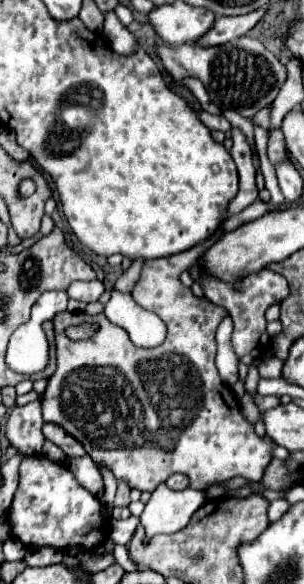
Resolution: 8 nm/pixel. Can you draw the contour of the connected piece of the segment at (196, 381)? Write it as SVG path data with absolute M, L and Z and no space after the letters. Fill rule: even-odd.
M256 200L250 208L240 212L238 216L228 216L222 220L220 228L202 244L192 246L186 252L172 254L170 258L156 258L146 260L140 280L132 288L132 298L150 312L158 312L164 320L168 334L166 342L156 348L136 348L128 332L116 324L112 324L106 316L96 314L90 316L86 312L58 312L52 318L54 332L56 332L56 356L58 368L54 376L48 380L46 392L42 394L44 406L44 422L52 422L62 426L72 438L76 438L86 454L96 462L106 466L116 480L126 482L130 488L140 492L154 492L158 484L162 484L170 474L186 474L190 478L190 488L204 490L208 484L230 480L234 476L244 476L252 482L258 482L264 474L264 468L272 460L272 440L258 438L254 434L254 426L244 420L240 414L238 402L232 396L230 388L220 380L218 370L214 366L216 356L216 328L224 316L228 316L226 308L212 304L206 298L196 298L190 288L180 284L180 274L194 266L196 260L214 244L220 234L226 234L240 226L242 222L260 218L268 212L268 204ZM94 322L100 330L94 334L92 340L70 340L64 330L72 324Z

